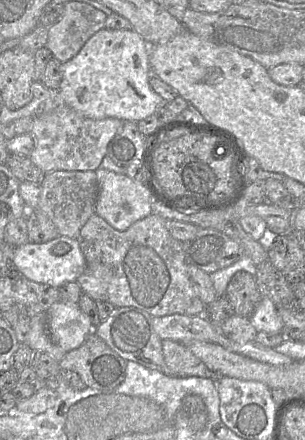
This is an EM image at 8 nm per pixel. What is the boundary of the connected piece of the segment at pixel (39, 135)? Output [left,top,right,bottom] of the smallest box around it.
[29,92,124,173]

